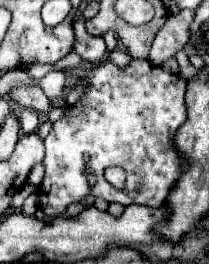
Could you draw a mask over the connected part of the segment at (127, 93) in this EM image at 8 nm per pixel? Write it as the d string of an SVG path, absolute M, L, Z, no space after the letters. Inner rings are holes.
M108 59L86 77L90 81L86 95L76 105L68 107L68 117L56 121L44 139L46 175L36 191L42 211L48 217L60 217L70 203L80 201L88 193L98 195L108 203L164 205L170 187L176 185L188 167L174 145L176 131L186 121L186 79L152 67L146 59L134 59L126 69L116 67ZM84 157L90 157L88 169L96 177L92 187L84 171ZM110 161L126 171L124 189L116 189L104 179L104 169L110 167ZM138 187L142 187L142 193L132 197L130 193Z

